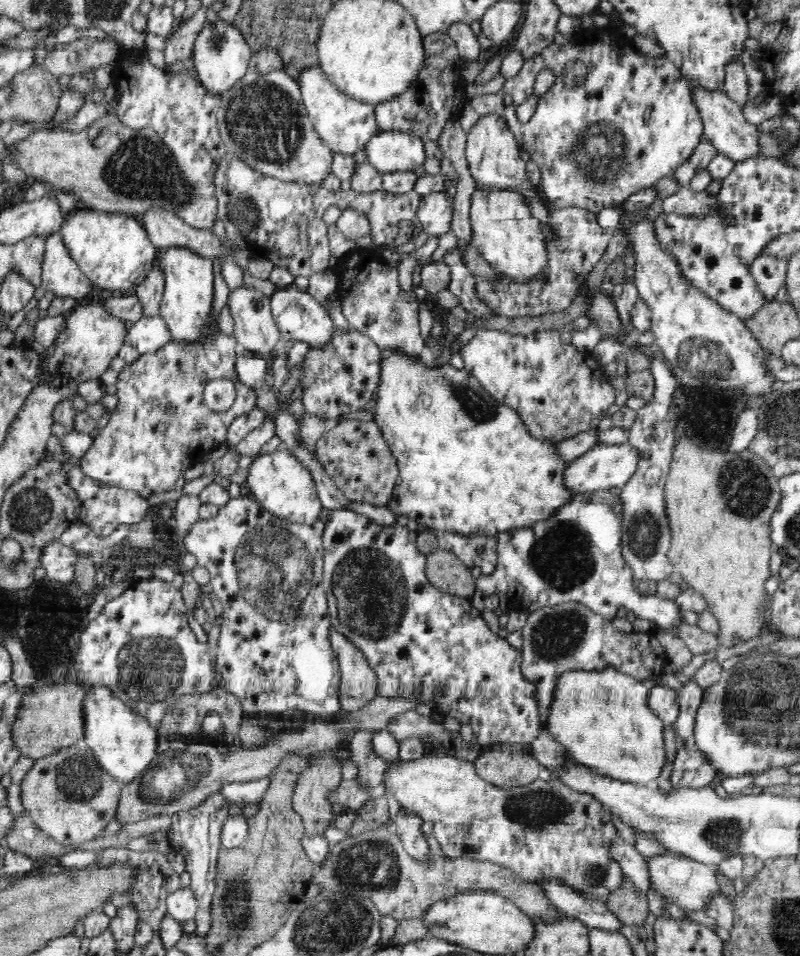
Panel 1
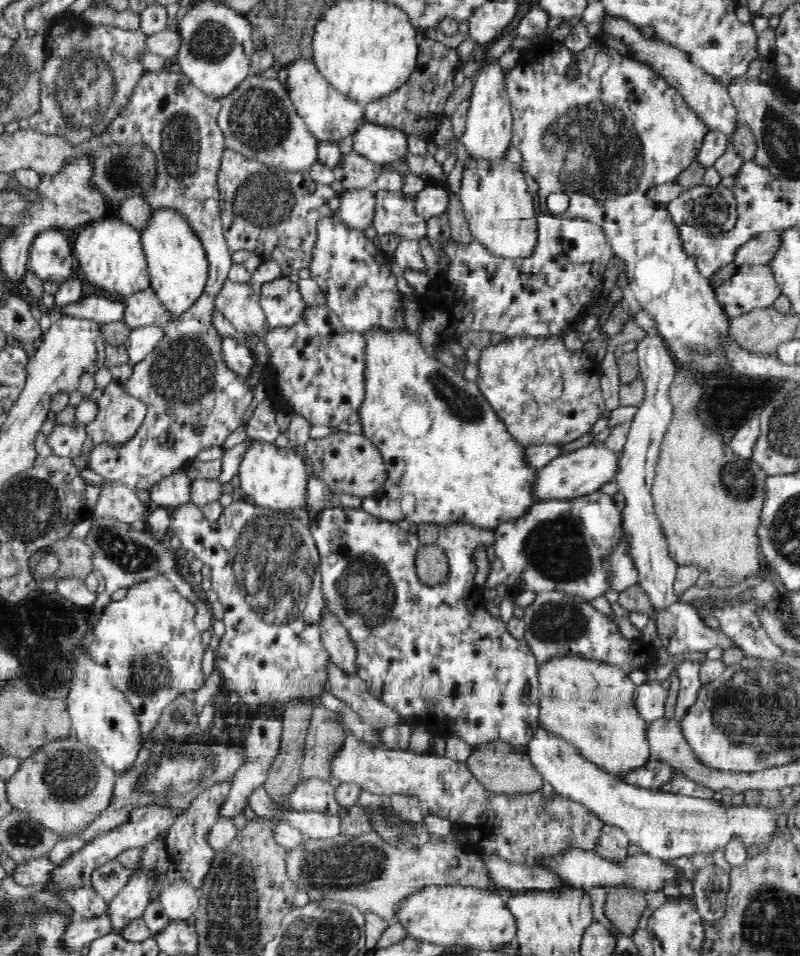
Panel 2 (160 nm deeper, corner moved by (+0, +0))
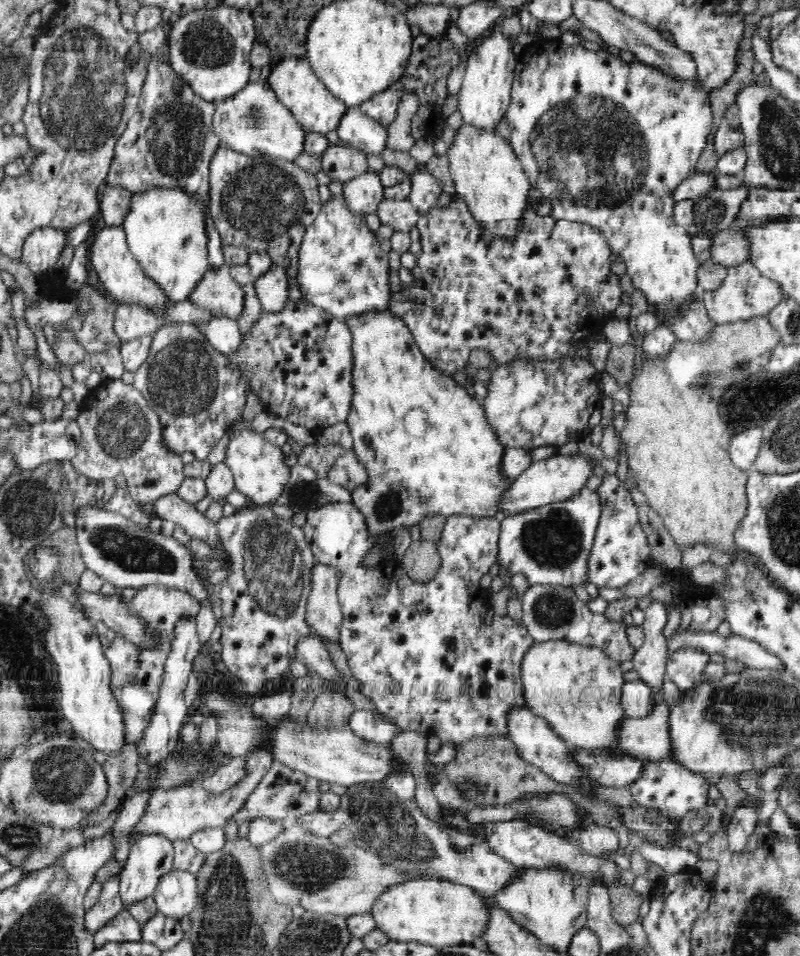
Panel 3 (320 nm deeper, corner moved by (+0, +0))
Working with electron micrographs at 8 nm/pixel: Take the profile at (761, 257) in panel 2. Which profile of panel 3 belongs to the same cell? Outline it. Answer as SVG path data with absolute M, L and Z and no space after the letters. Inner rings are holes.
M729 229L715 234L714 246L710 250L711 262L727 267L738 266L752 259L752 241L747 234L732 232Z

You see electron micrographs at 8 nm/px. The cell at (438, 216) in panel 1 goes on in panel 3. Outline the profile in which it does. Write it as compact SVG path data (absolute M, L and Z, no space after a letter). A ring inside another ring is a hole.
M421 167L420 170L411 173L410 181L412 181L412 190L408 199L421 215L437 206L443 191L439 180Z

